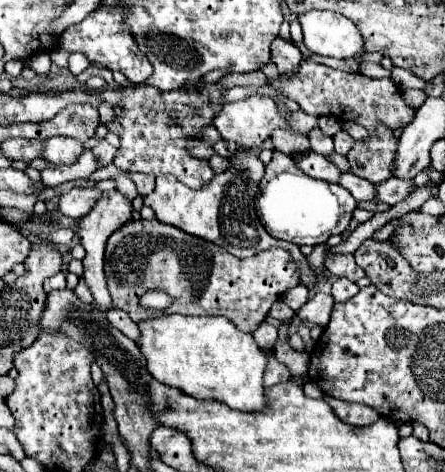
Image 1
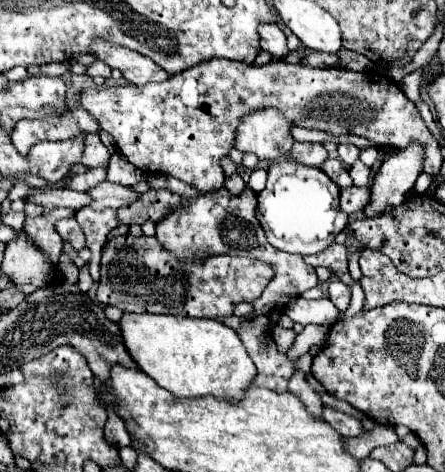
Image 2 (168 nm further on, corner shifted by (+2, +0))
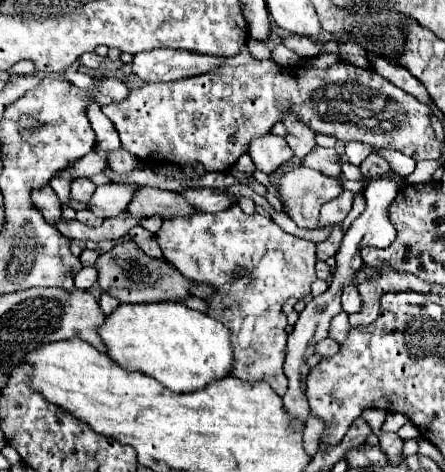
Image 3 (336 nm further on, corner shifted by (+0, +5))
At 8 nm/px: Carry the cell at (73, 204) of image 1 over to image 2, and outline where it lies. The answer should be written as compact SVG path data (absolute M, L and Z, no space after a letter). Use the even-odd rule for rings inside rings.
M101 182L101 186L93 188L89 192L93 202L89 204L93 210L103 210L103 208L121 208L133 204L141 194L135 192L133 188L121 186L121 184L111 184L111 182Z

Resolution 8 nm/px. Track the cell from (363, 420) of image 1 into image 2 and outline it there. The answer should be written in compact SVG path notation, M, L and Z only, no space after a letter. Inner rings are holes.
M325 408L323 410L323 420L327 424L331 424L341 436L361 436L363 434L363 426L359 418L347 416L343 412L337 412L333 408Z

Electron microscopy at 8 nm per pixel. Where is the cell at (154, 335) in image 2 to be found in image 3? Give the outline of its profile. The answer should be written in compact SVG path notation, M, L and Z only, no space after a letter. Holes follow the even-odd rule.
M147 303L147 305L119 305L99 327L99 335L109 347L109 357L125 369L147 373L149 377L157 379L163 387L175 393L193 393L203 389L205 385L219 381L231 375L235 365L233 345L231 345L231 331L215 321L213 317L189 309L183 303Z

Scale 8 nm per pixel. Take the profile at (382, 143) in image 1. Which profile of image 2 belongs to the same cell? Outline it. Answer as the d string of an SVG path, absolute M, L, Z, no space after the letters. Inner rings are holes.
M355 162L355 164L351 166L349 174L351 174L355 186L367 186L367 184L369 184L369 178L371 178L371 168L363 166L363 162Z

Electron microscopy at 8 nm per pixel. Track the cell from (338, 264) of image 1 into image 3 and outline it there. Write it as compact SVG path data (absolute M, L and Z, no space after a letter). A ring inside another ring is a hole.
M333 229L333 233L329 235L329 239L325 239L323 243L317 243L317 259L325 261L329 257L335 257L339 251L339 245L343 241L343 229Z

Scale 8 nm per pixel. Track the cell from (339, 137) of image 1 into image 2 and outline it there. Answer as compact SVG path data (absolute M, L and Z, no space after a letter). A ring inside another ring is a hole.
M339 144L337 152L345 166L353 166L359 160L359 148L355 144Z

